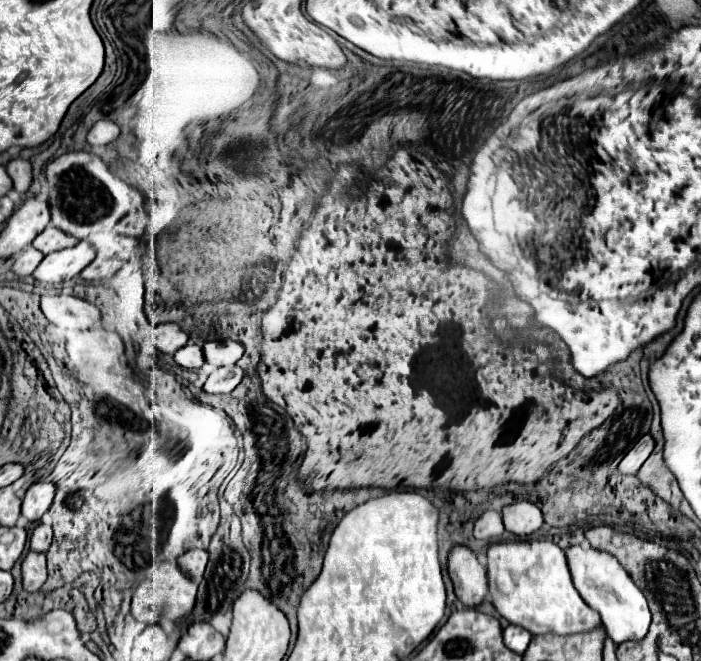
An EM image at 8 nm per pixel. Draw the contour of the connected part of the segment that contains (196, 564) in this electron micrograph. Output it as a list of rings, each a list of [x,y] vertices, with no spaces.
[[[188,550],[186,554],[182,554],[178,558],[178,566],[182,568],[182,572],[188,574],[190,578],[194,578],[194,582],[202,580],[206,562],[208,562],[208,552],[206,550]]]

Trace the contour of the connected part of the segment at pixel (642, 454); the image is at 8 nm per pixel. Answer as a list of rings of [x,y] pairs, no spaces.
[[[644,434],[622,458],[620,462],[620,472],[624,474],[636,474],[640,470],[640,466],[644,464],[644,460],[650,456],[650,452],[654,450],[654,438],[650,434]]]

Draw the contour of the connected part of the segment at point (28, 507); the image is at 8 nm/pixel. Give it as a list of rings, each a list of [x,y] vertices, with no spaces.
[[[50,480],[30,486],[30,490],[26,492],[24,502],[22,502],[22,516],[28,522],[38,522],[42,518],[42,514],[50,508],[54,492],[56,492],[56,486]]]

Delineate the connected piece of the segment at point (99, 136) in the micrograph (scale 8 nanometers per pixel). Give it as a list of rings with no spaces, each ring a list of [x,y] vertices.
[[[98,120],[92,126],[92,130],[88,132],[88,144],[92,144],[92,146],[104,146],[104,144],[114,142],[118,138],[118,134],[120,134],[120,130],[118,130],[118,126],[114,122],[110,122],[110,120]]]

